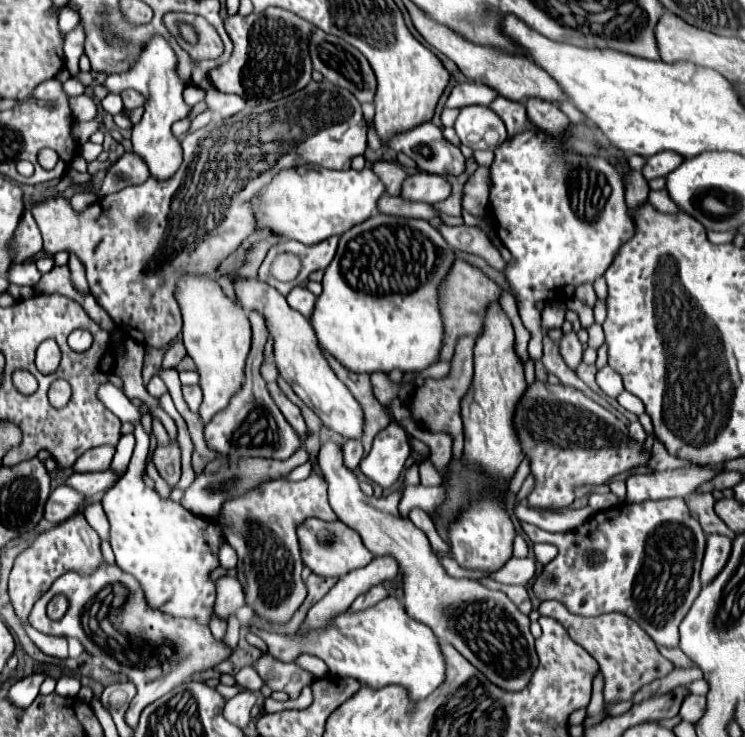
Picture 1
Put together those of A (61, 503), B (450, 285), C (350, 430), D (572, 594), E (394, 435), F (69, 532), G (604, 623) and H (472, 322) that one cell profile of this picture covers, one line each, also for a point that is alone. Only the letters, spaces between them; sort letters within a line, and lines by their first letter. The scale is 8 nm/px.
A
B H
C
D
E
F
G

